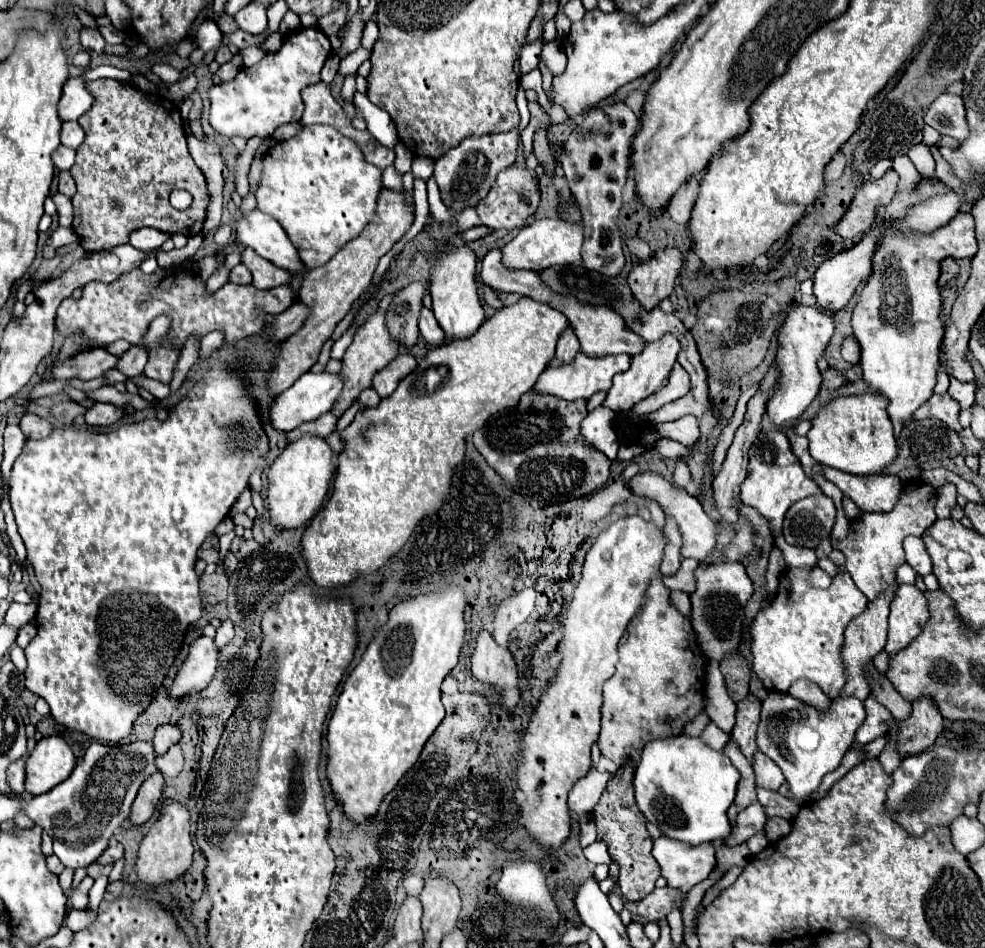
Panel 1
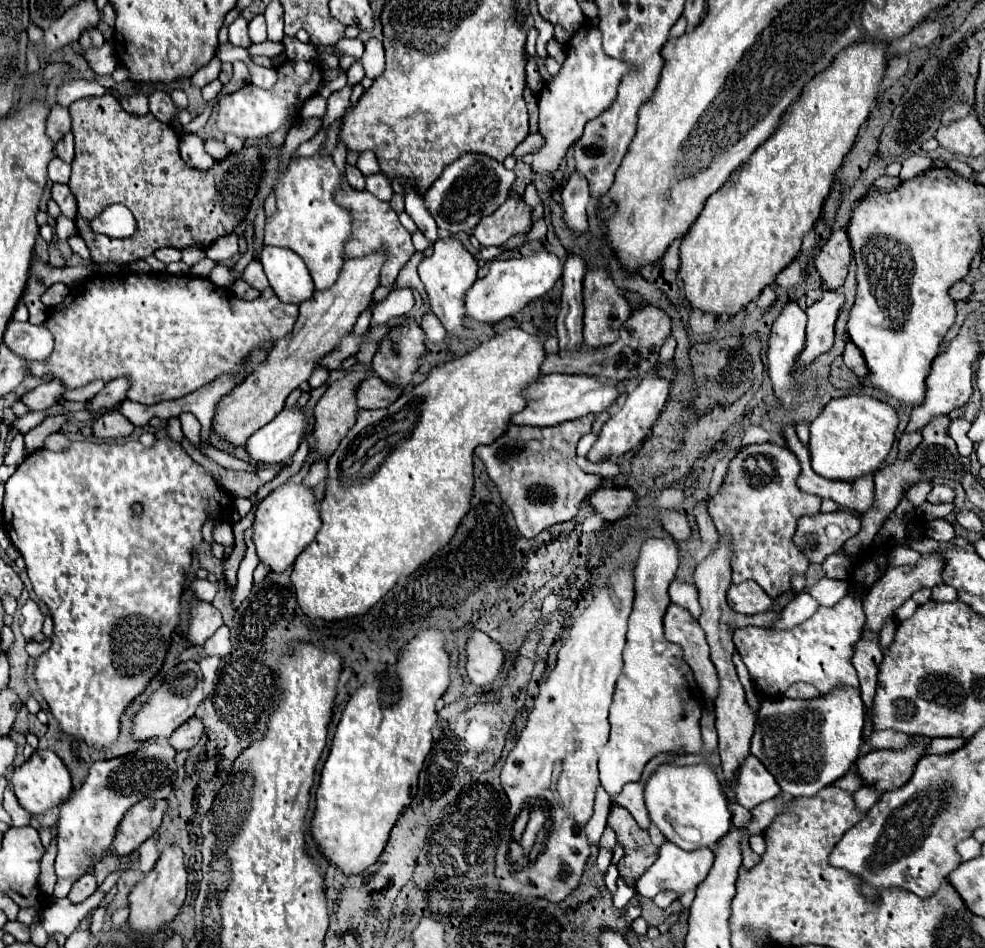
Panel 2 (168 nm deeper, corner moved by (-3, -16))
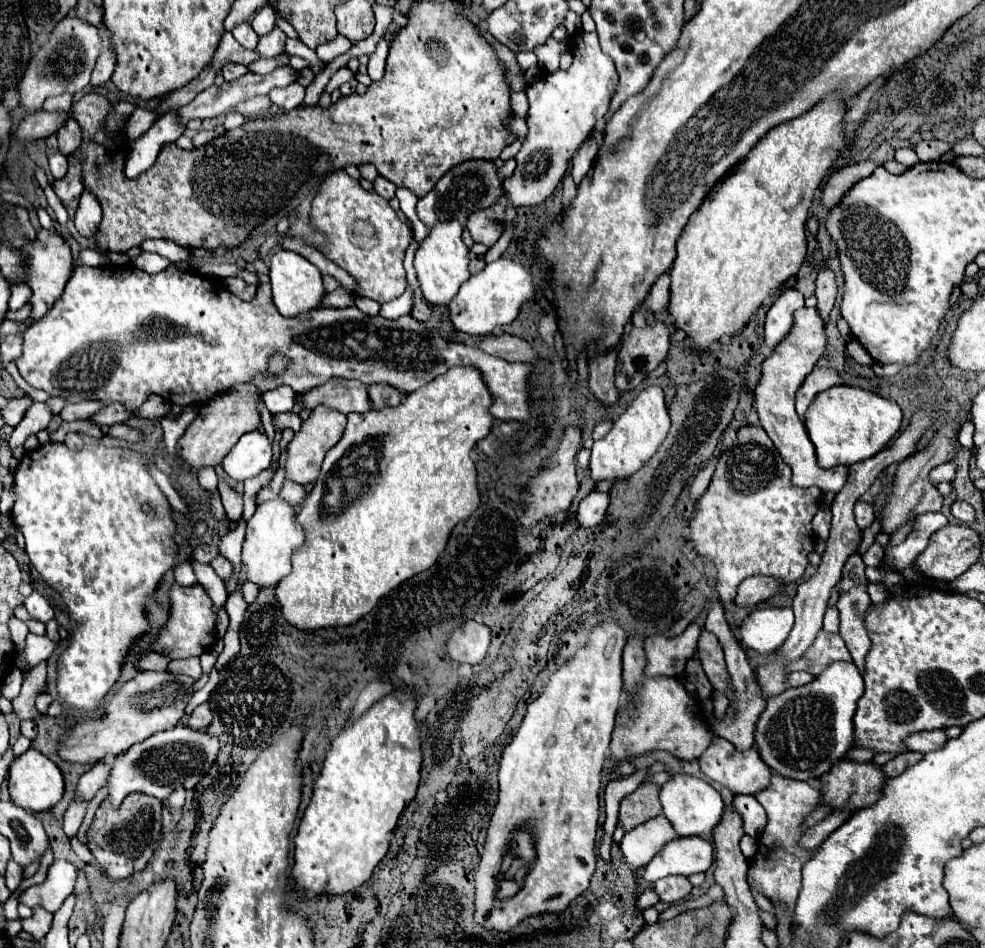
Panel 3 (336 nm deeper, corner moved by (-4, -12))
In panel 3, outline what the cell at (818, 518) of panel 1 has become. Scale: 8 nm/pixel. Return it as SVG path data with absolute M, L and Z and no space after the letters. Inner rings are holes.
M858 500L858 504L854 506L854 514L856 514L858 528L864 530L864 528L868 528L874 522L874 504Z

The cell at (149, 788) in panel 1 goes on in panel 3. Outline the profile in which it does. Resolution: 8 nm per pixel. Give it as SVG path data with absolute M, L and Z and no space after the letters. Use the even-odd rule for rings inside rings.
M130 794L126 796L126 800L118 806L118 808L110 808L110 804L100 804L94 820L86 832L88 836L88 850L94 856L94 866L98 866L110 880L122 880L132 876L138 870L144 870L144 866L148 864L148 860L152 858L154 850L160 846L160 834L162 834L162 802L158 798L146 796L146 794Z

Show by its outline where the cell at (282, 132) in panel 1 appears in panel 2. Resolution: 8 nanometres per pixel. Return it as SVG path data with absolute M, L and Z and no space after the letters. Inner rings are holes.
M347 84L345 88L341 88L341 90L337 90L337 92L333 92L333 94L329 96L327 114L325 114L325 118L323 118L322 128L328 128L335 118L339 118L339 116L343 116L343 114L347 112L347 108L351 106L351 102L349 102L351 90L353 90L353 86Z

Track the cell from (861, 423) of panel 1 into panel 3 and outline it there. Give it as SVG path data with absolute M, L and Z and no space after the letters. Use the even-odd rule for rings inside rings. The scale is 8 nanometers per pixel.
M832 386L820 392L804 418L808 436L816 446L818 464L822 468L850 466L860 460L868 460L886 448L886 444L898 432L900 422L902 410L896 402L854 386Z

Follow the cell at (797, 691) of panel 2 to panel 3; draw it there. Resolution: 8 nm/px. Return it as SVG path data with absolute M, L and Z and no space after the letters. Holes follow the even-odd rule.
M790 672L788 674L790 686L804 686L804 684L808 684L812 680L814 680L814 676L810 672Z

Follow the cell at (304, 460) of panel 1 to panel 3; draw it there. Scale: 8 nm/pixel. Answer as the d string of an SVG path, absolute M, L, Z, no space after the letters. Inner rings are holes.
M274 498L256 508L256 514L248 520L246 540L242 544L242 566L246 568L246 580L258 588L276 586L284 576L290 574L290 556L294 548L304 542L304 530L294 520L294 506Z

